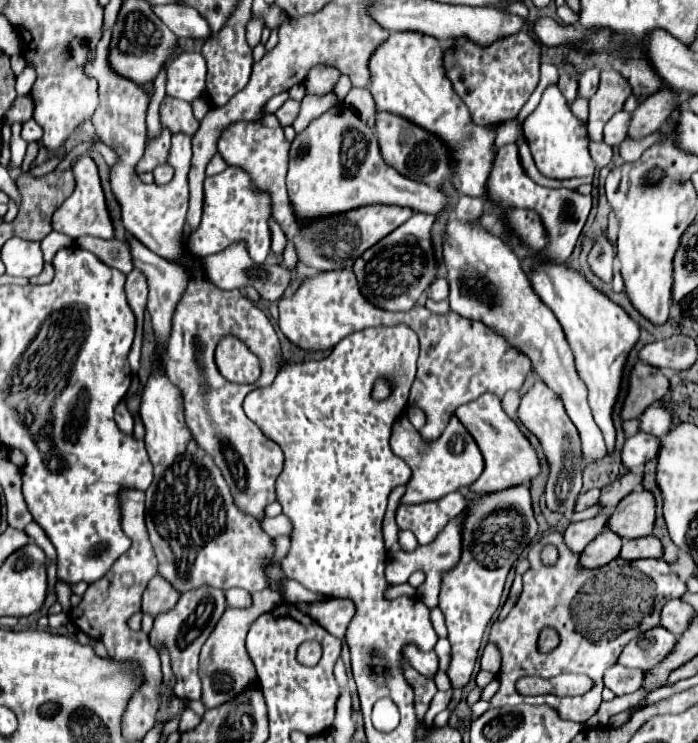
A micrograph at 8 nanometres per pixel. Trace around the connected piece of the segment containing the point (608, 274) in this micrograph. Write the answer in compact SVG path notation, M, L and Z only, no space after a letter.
M597 239L589 253L589 265L593 273L603 281L613 279L613 257L615 257L615 247L607 239Z

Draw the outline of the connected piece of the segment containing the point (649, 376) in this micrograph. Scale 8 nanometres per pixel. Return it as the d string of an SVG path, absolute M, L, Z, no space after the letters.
M635 361L629 373L629 387L621 407L621 419L637 419L647 409L647 405L659 401L667 391L669 381L659 369Z

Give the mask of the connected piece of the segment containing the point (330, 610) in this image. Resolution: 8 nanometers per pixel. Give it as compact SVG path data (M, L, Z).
M333 597L323 603L311 603L311 619L315 619L325 631L343 639L349 619L355 615L355 603L351 599Z

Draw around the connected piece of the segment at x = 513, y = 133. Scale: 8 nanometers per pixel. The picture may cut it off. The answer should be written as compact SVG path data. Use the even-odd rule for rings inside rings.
M517 119L507 121L507 123L497 127L497 141L495 141L497 147L507 145L507 143L517 143L519 139L523 139L523 129L521 129Z

